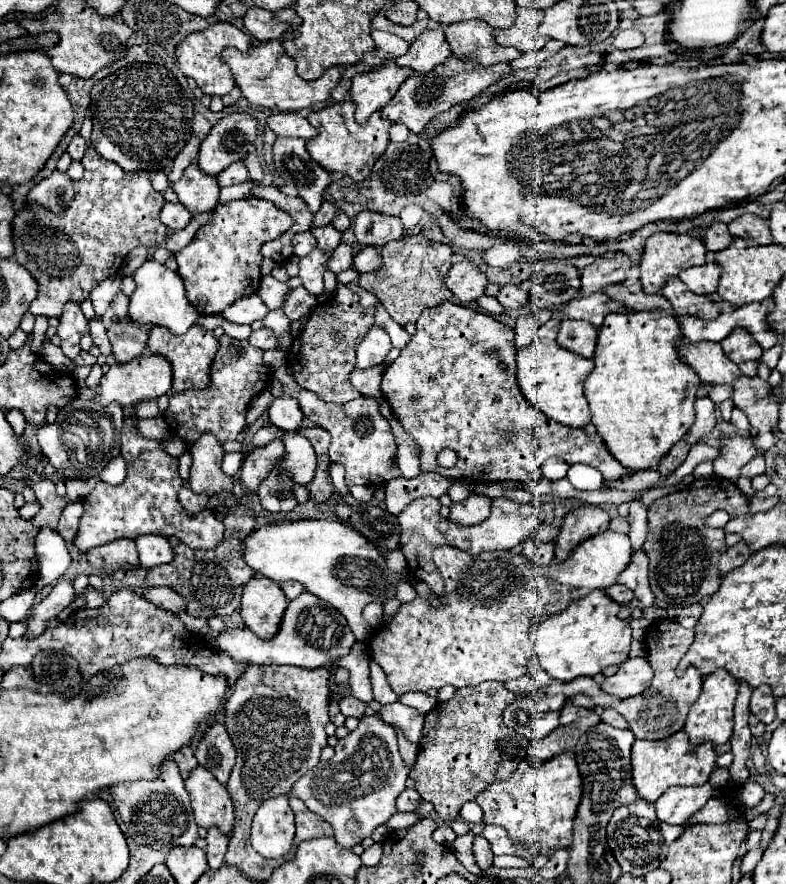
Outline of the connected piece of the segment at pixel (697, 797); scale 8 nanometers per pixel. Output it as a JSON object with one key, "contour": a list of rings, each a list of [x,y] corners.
{"contour":[[[671,787],[655,801],[657,819],[669,825],[687,825],[689,819],[709,801],[713,787]]]}

